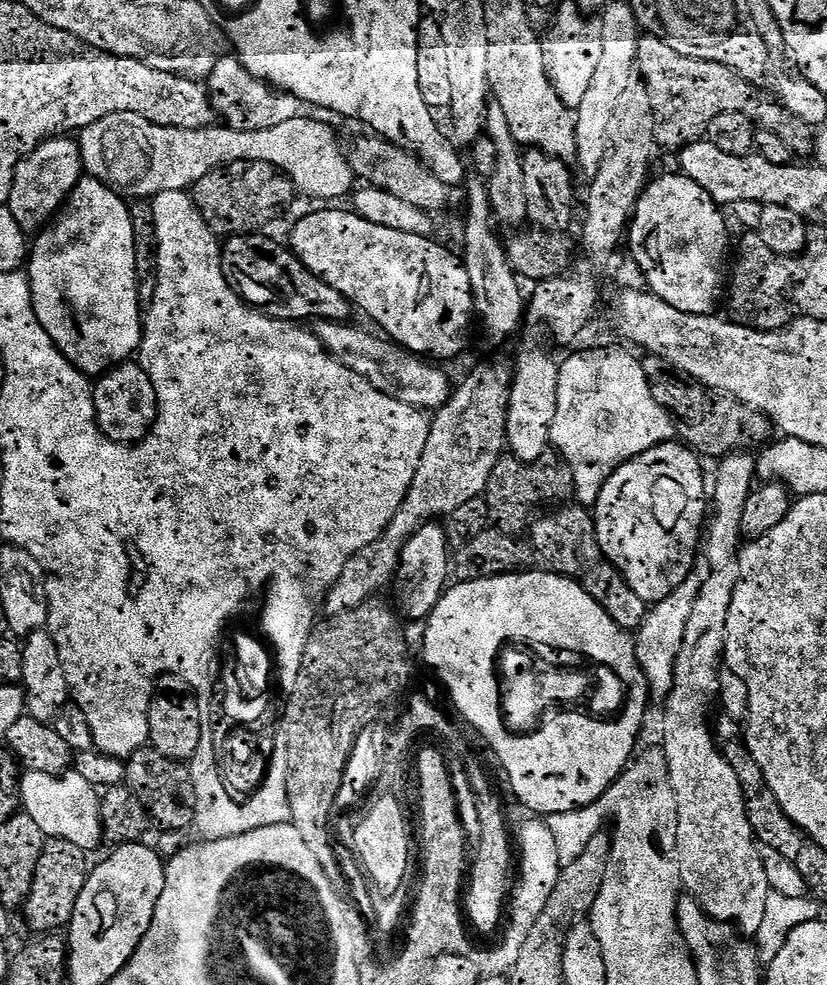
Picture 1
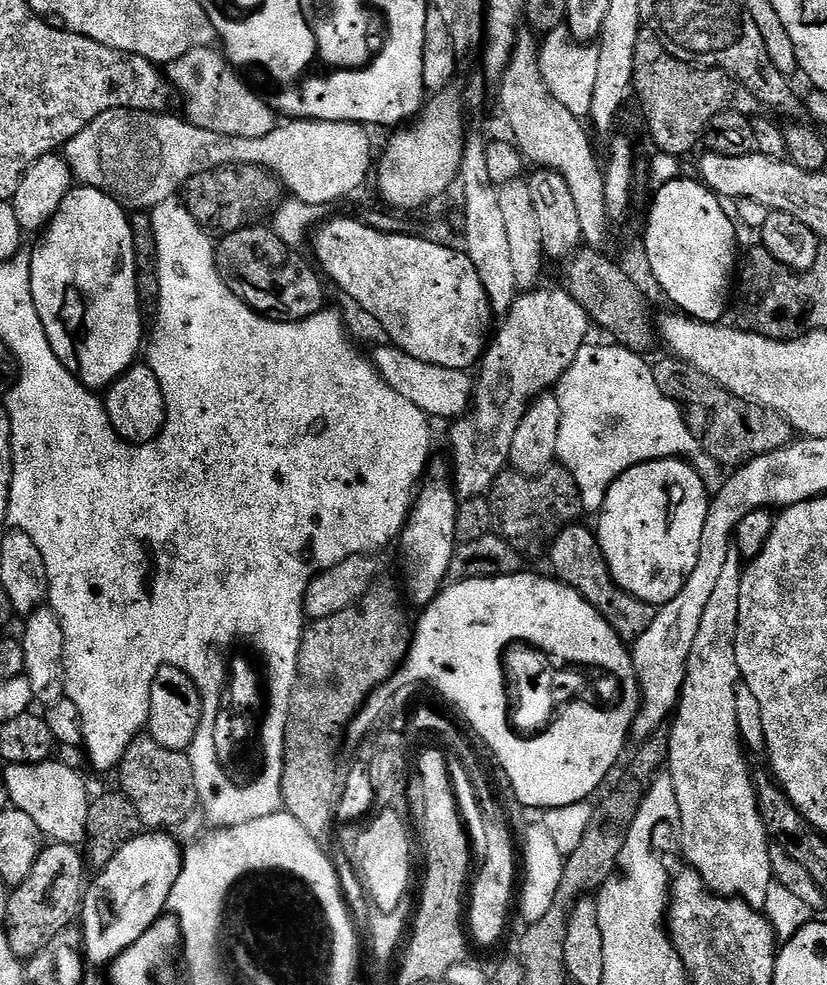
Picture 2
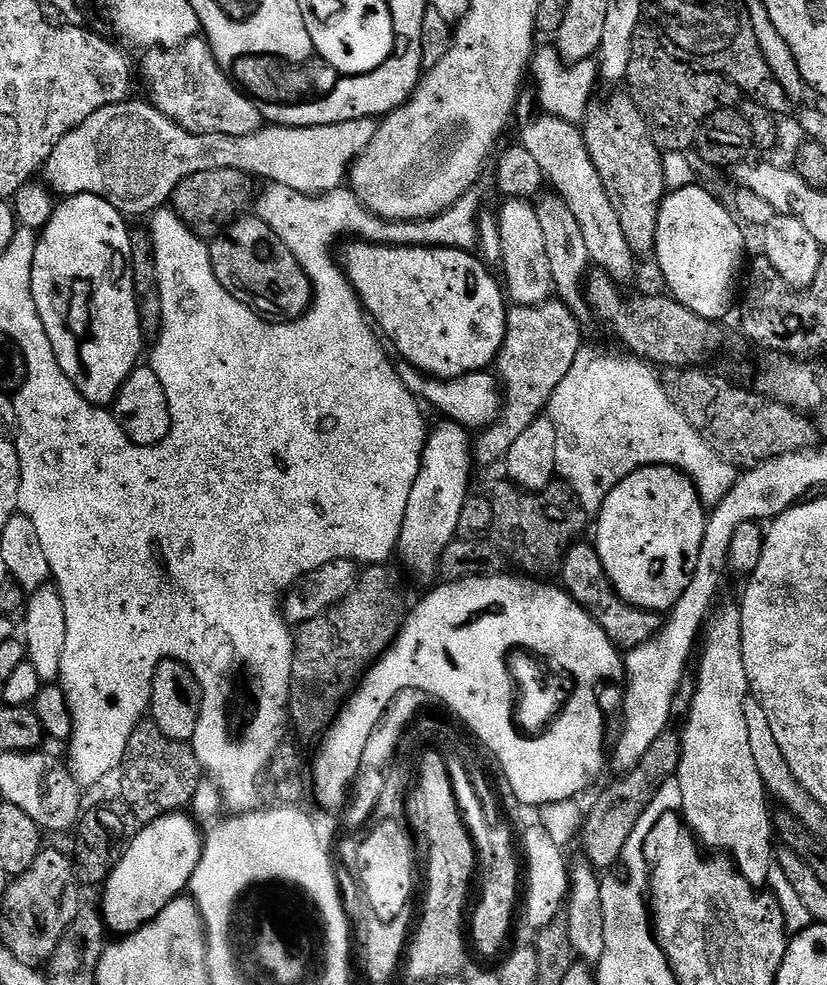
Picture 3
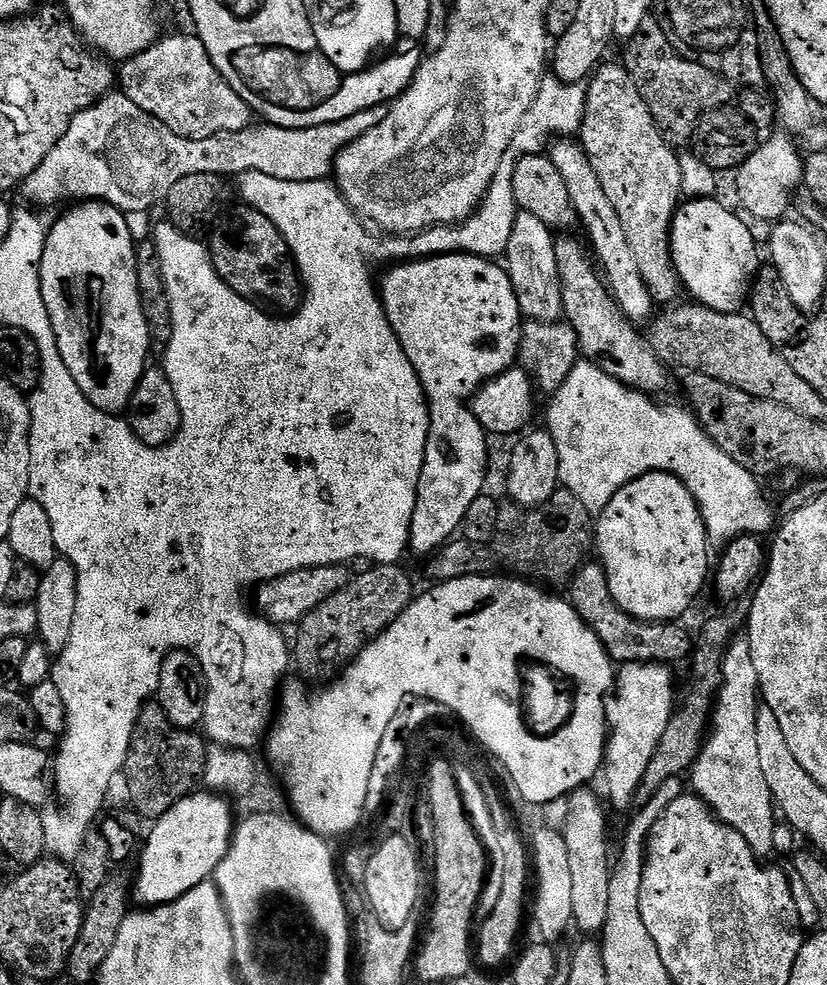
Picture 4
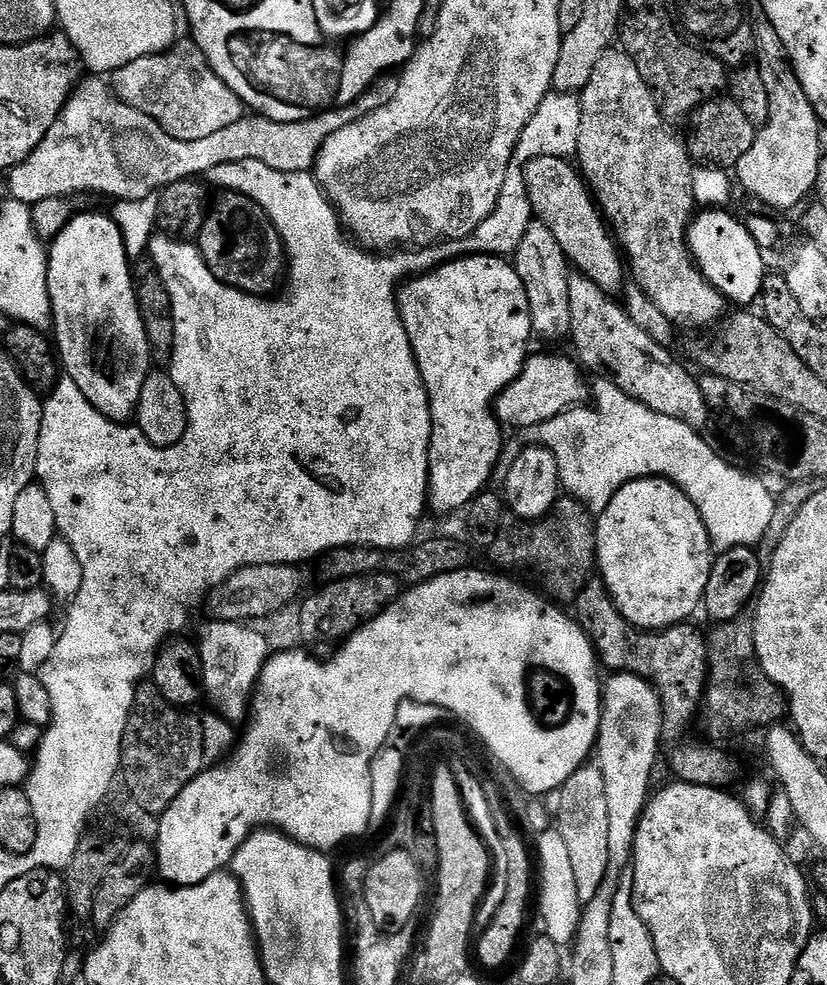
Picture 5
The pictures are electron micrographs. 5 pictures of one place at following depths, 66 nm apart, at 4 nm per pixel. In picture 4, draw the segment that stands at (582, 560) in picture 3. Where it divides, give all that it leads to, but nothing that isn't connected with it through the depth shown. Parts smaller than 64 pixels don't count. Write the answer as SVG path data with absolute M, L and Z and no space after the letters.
M586 562L572 576L570 587L566 593L574 611L598 634L602 646L608 656L617 665L651 664L653 662L673 662L672 660L689 659L694 647L693 637L676 622L649 622L633 620L618 602L614 602L614 594L610 594L608 576L604 573L604 565L599 562Z

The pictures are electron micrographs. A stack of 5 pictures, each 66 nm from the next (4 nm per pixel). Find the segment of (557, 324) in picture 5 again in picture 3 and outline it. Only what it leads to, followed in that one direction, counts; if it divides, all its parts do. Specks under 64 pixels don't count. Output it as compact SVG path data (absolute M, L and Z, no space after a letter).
M508 198L503 203L500 212L498 211L498 223L502 238L502 280L506 285L507 299L521 308L543 304L553 295L554 289L550 258L546 254L546 241L542 234L542 222L538 222L536 209L527 199Z

